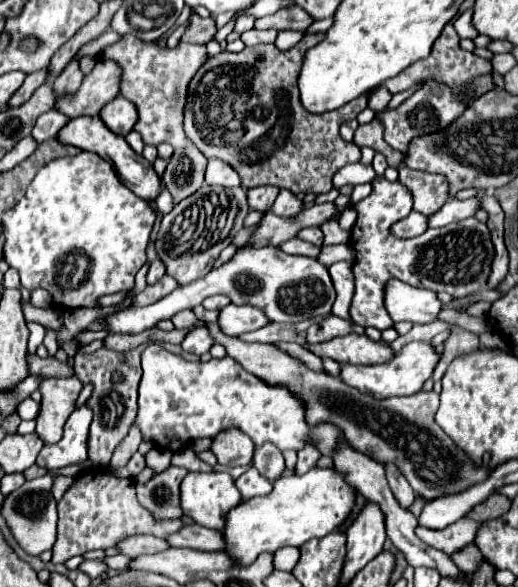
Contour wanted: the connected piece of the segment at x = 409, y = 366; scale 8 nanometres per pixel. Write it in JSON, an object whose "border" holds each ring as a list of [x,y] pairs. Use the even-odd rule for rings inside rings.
{"border":[[[408,343],[400,353],[394,355],[394,359],[390,359],[388,363],[382,365],[340,365],[340,379],[358,389],[360,393],[368,393],[376,399],[388,399],[388,397],[396,397],[396,395],[414,395],[416,391],[422,389],[424,381],[432,375],[434,365],[438,361],[438,355],[434,353],[432,345],[428,343]]]}

